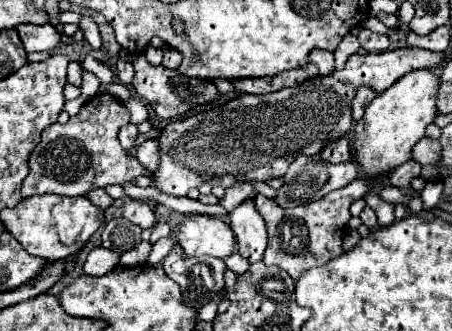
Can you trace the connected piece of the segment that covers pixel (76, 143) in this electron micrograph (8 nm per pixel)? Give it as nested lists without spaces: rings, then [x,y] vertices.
[[[98,93],[88,99],[80,107],[80,113],[70,117],[68,123],[52,123],[50,129],[42,133],[38,147],[34,147],[30,153],[30,173],[22,183],[22,197],[42,193],[76,197],[114,183],[134,183],[140,175],[152,179],[154,175],[144,171],[138,159],[124,151],[118,141],[118,129],[126,123],[130,123],[128,109],[118,97],[110,93]]]

